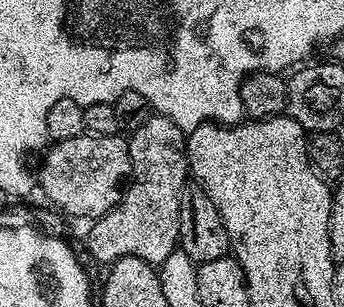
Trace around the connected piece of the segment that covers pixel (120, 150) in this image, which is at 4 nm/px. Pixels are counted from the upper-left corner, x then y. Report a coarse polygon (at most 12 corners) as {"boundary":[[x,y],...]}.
{"boundary":[[122,134],[52,144],[39,185],[70,218],[121,201],[132,172]]}

